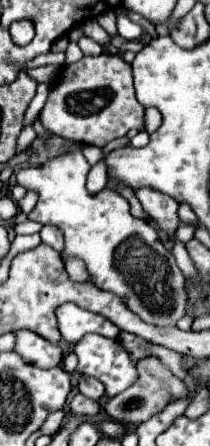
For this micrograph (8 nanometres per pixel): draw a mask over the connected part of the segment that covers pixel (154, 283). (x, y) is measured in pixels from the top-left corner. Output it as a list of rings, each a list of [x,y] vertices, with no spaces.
[[[79,150],[41,166],[21,168],[17,172],[17,184],[39,192],[39,202],[29,214],[29,220],[57,226],[65,238],[61,258],[83,260],[91,282],[101,290],[117,294],[143,322],[161,328],[177,324],[189,306],[189,292],[173,254],[161,244],[153,226],[129,214],[129,202],[123,196],[107,188],[91,194],[85,188],[85,178],[87,160]]]

